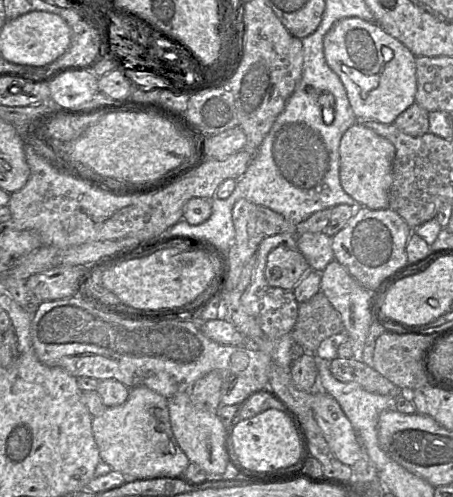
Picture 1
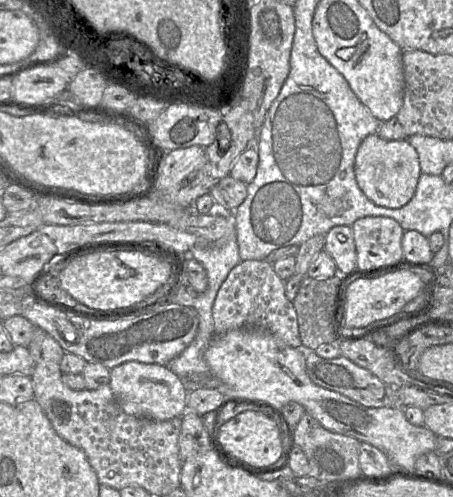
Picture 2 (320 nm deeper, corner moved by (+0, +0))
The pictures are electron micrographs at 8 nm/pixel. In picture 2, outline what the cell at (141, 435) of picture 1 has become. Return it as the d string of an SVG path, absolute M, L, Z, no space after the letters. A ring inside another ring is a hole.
M125 362L111 369L109 385L118 405L128 415L165 421L187 411L188 391L184 382L166 365Z

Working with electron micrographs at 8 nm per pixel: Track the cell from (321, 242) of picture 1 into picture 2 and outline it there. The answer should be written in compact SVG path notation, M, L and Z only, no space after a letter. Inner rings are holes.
M340 225L331 228L325 235L324 250L333 259L338 273L345 273L356 267L356 250L351 226Z

